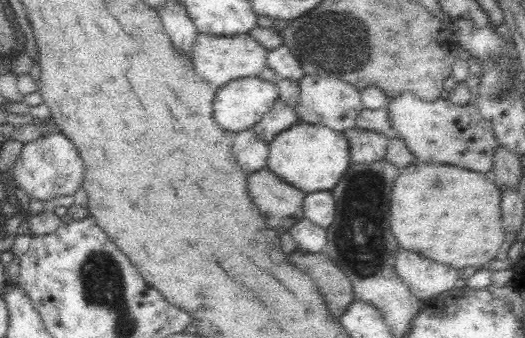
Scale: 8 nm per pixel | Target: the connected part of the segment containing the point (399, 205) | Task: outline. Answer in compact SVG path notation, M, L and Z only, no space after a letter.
M415 162L400 169L390 197L390 223L398 246L415 252L437 263L463 270L465 267L484 267L495 260L505 233L501 223L498 185L487 179L486 174L460 169L457 166Z

